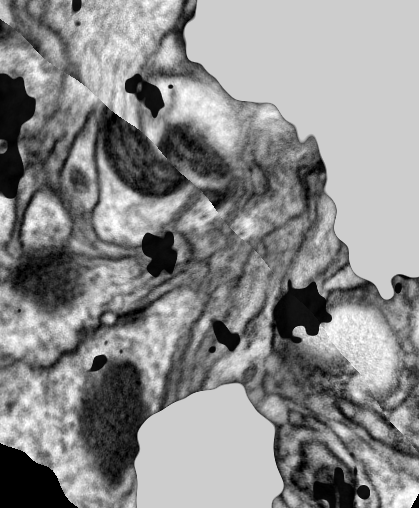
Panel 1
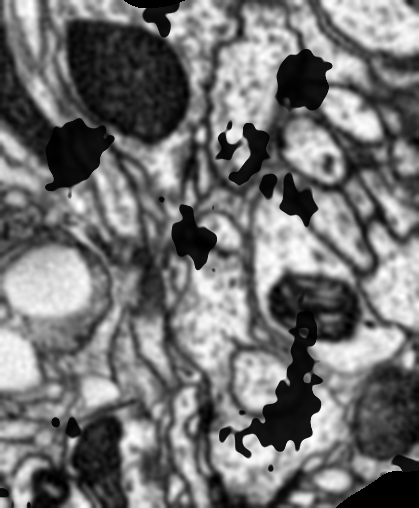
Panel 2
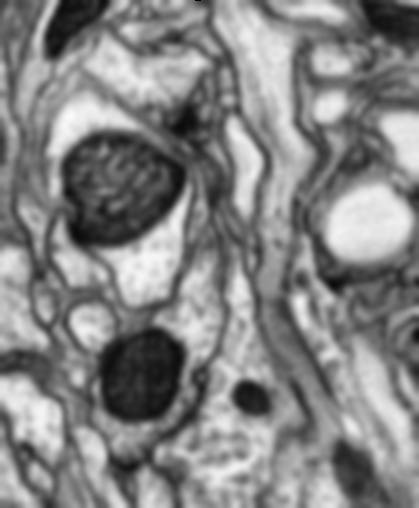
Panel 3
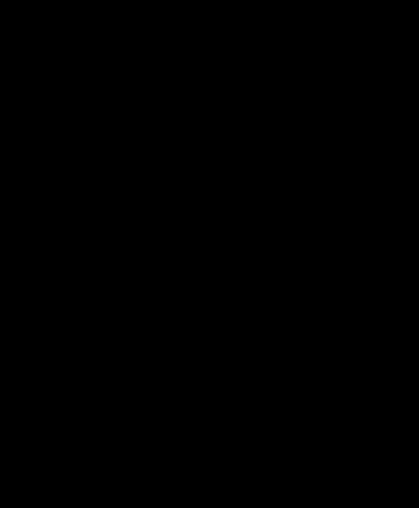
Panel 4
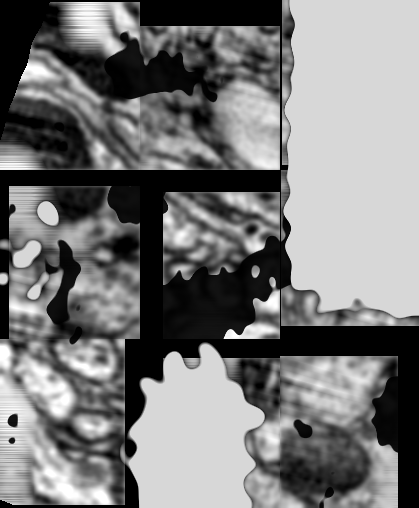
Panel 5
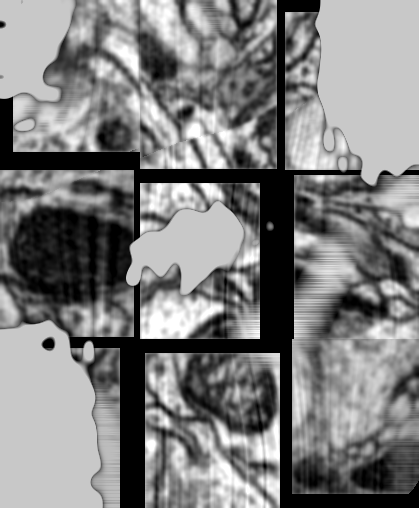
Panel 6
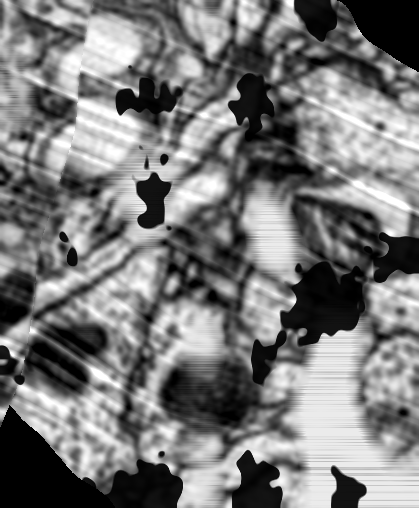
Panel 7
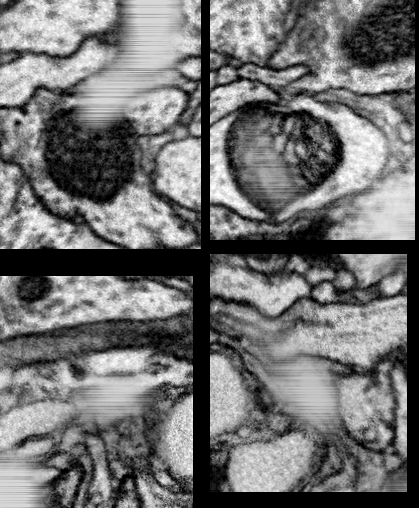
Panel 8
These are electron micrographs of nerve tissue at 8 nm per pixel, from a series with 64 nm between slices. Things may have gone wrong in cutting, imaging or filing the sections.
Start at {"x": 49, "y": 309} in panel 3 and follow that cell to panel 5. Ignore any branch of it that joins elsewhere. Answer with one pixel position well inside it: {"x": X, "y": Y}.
{"x": 91, "y": 426}

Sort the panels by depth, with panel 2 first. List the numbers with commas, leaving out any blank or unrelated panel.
2, 5, 1, 7, 6, 8, 3

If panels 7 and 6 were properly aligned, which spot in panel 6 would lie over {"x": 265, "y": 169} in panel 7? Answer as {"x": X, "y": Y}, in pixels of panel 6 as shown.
{"x": 249, "y": 291}

